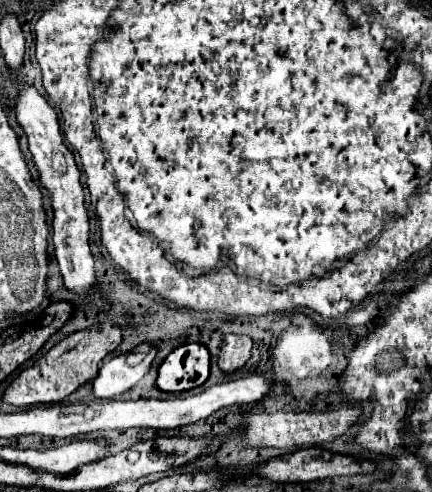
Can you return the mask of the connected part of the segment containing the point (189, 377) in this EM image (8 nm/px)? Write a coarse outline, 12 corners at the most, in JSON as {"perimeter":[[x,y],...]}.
{"perimeter":[[200,343],[174,349],[156,385],[180,393],[210,375],[210,353]]}

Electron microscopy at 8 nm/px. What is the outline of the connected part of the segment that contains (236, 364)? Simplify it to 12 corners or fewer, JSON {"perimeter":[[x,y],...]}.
{"perimeter":[[224,335],[218,367],[240,369],[250,359],[252,339]]}

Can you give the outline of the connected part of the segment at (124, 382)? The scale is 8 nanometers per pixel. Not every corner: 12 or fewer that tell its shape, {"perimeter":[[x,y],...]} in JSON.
{"perimeter":[[140,343],[108,359],[92,381],[112,399],[148,375],[156,345]]}

